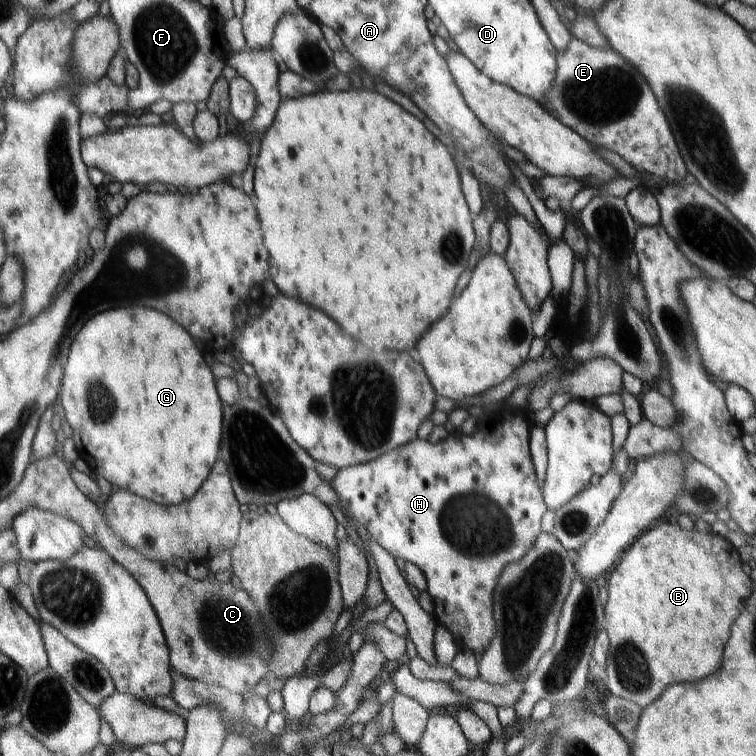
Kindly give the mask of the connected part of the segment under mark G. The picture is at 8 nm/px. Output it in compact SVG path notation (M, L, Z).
M130 306L130 308L120 308L120 310L99 312L86 321L70 345L61 380L60 402L64 408L64 418L73 430L72 438L79 457L91 468L92 475L98 475L108 480L111 485L114 484L122 490L133 492L146 500L164 506L179 505L190 500L208 478L212 465L220 458L224 414L222 402L214 386L214 376L208 364L204 362L205 357L202 358L202 354L198 352L199 348L194 346L192 340L192 336L180 324L176 324L176 321L169 316L151 308Z

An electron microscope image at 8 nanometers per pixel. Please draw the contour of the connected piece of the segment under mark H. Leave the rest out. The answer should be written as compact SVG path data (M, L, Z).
M502 407L497 411L490 411L485 415L477 418L476 429L471 435L460 434L448 435L447 438L432 444L426 439L416 439L400 448L393 448L382 456L357 464L348 468L338 469L336 476L328 482L330 488L334 490L334 496L342 508L343 514L350 514L354 520L370 532L370 536L394 558L402 558L405 562L412 562L414 566L418 566L422 570L422 574L427 580L427 592L433 600L433 617L438 624L446 627L456 640L460 640L466 649L470 649L473 653L482 654L488 648L490 640L494 638L496 623L494 622L494 612L492 612L492 604L494 604L494 590L498 584L498 579L503 569L508 564L518 562L518 560L526 556L526 552L530 552L530 548L534 548L538 536L542 534L541 520L547 512L547 506L544 502L543 494L536 484L536 473L532 464L532 457L529 448L530 429L533 425L531 417L526 409Z

